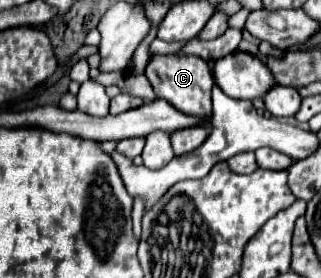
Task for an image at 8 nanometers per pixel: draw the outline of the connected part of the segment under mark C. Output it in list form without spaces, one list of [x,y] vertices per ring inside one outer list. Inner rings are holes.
[[[152,55],[150,63],[146,67],[146,77],[154,87],[156,97],[166,99],[170,105],[174,105],[178,111],[198,117],[198,121],[210,121],[212,119],[212,87],[214,87],[214,77],[208,67],[208,63],[200,57],[194,55]]]

